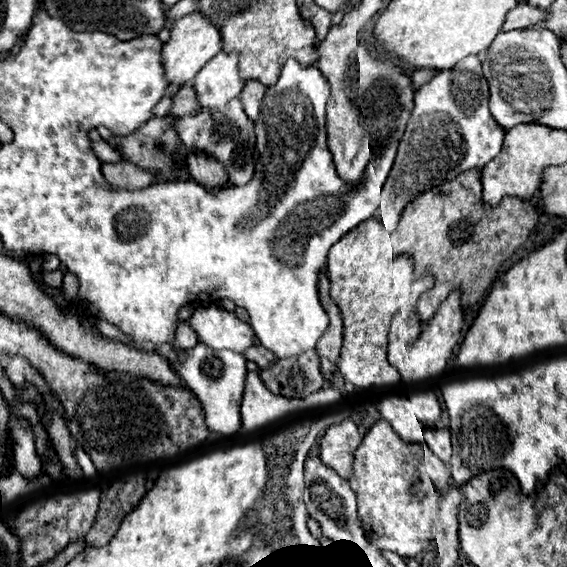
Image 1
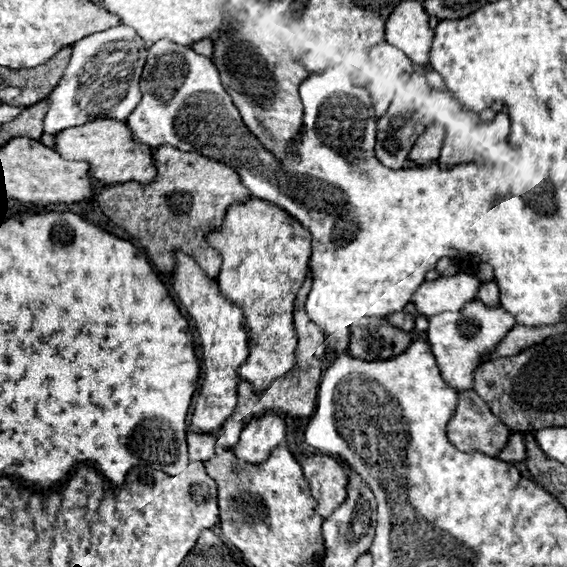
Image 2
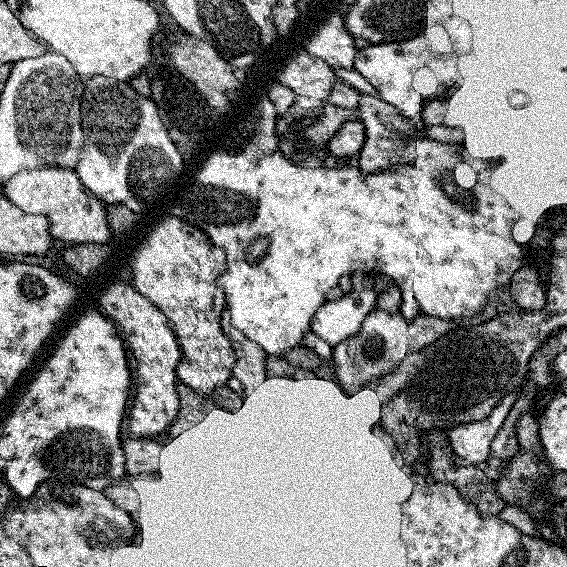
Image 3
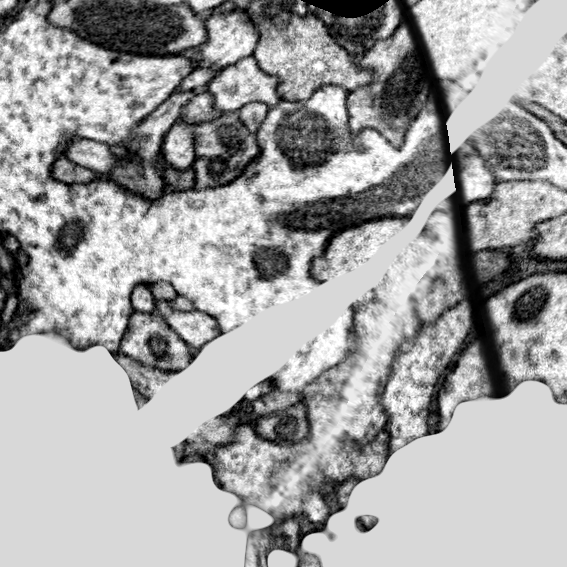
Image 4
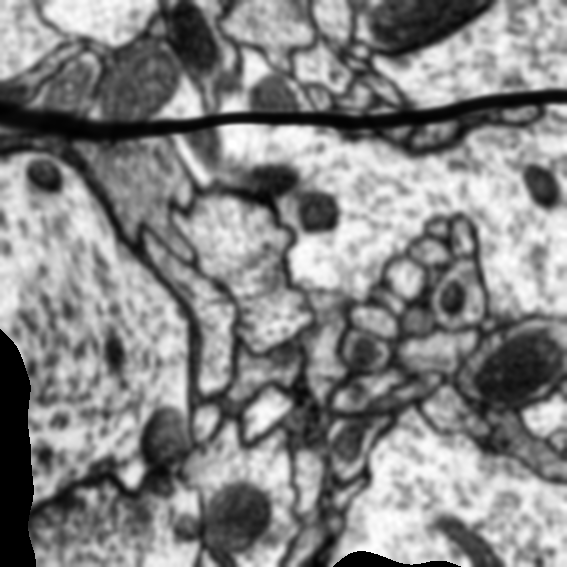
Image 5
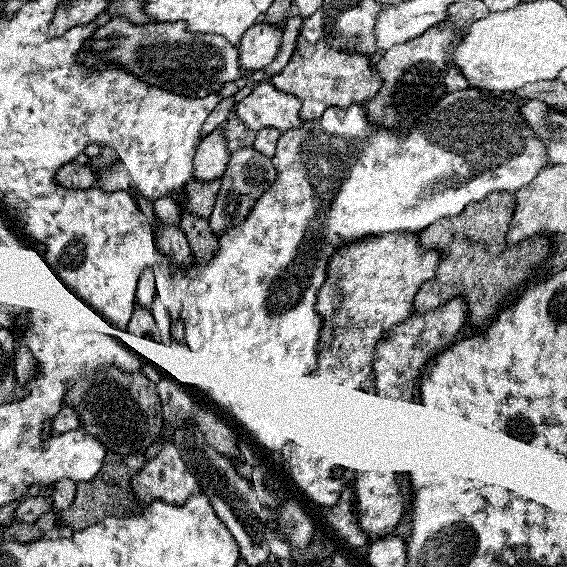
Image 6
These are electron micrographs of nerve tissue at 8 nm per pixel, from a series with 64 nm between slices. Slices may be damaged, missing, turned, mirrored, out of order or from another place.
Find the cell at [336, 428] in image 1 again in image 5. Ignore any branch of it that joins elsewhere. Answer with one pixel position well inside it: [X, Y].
[310, 470]

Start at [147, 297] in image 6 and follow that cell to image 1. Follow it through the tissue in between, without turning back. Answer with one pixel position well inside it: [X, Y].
[185, 340]

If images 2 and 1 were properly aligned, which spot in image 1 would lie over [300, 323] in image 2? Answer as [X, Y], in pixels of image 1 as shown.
[337, 337]

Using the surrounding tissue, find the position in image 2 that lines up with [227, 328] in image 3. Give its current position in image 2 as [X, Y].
[298, 314]

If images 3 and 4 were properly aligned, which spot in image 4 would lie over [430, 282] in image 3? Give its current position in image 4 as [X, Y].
[111, 318]

